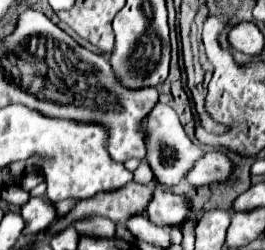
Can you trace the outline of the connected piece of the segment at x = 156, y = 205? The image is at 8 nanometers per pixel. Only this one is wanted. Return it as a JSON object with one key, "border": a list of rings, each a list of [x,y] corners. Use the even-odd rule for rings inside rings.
{"border":[[[160,188],[154,190],[154,198],[146,210],[148,220],[158,226],[176,226],[184,222],[188,214],[190,214],[190,202],[184,196],[164,192]]]}

